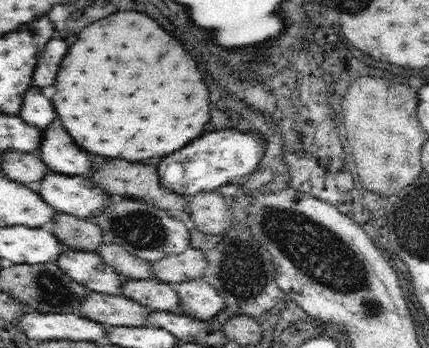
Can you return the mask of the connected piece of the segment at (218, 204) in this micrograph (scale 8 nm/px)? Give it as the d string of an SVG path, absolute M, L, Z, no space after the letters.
M218 191L199 192L187 196L187 209L198 233L221 234L230 228L234 214L227 200Z

